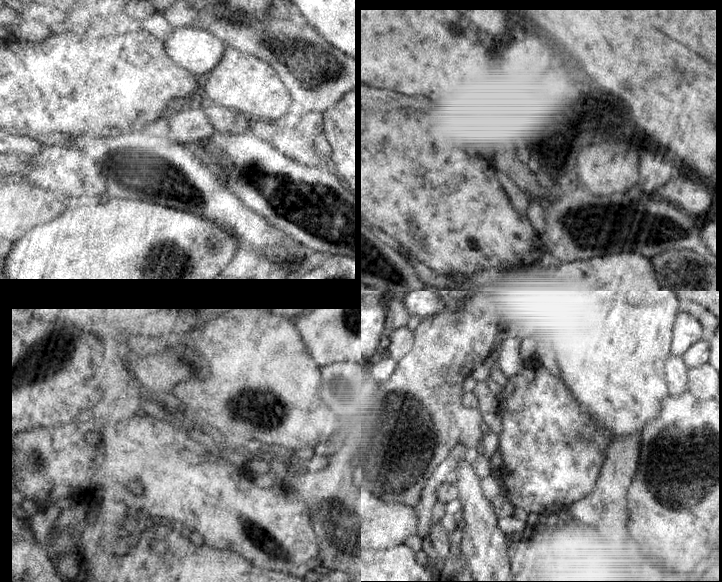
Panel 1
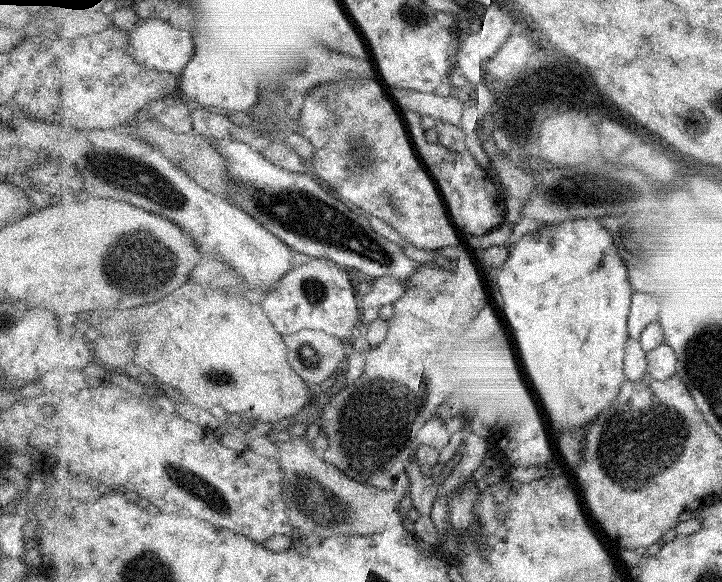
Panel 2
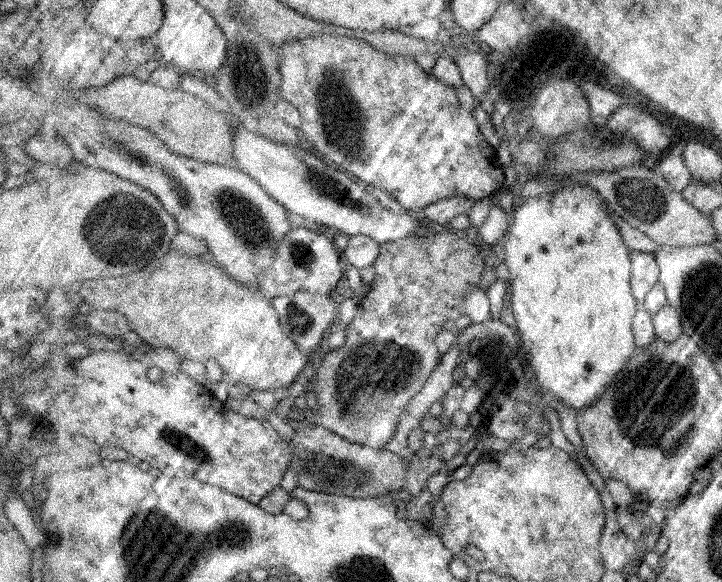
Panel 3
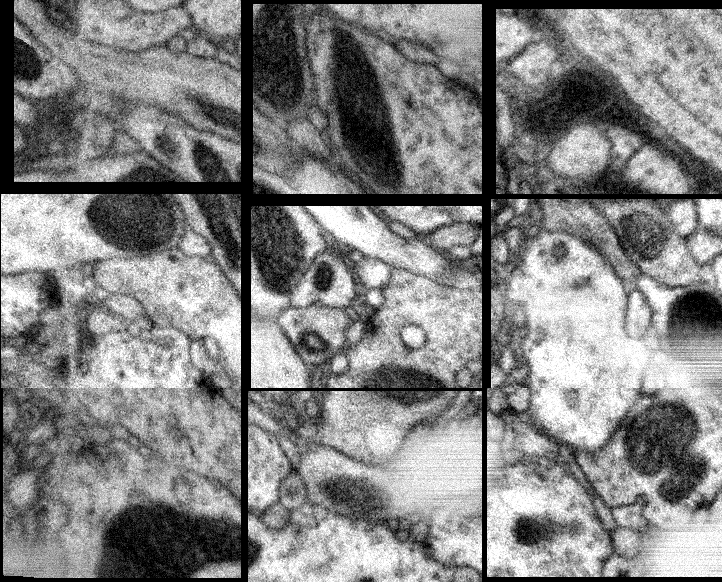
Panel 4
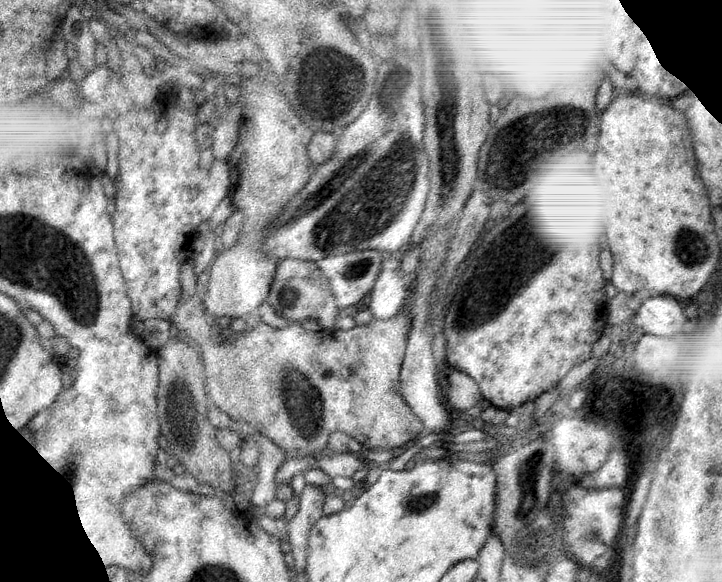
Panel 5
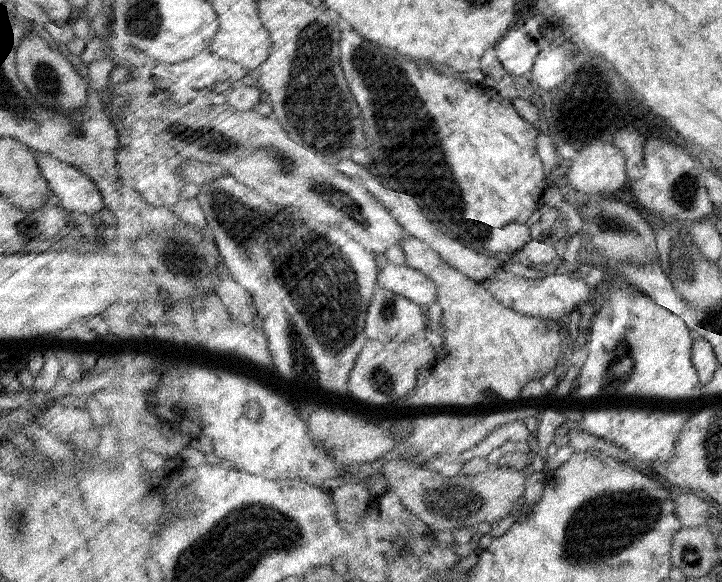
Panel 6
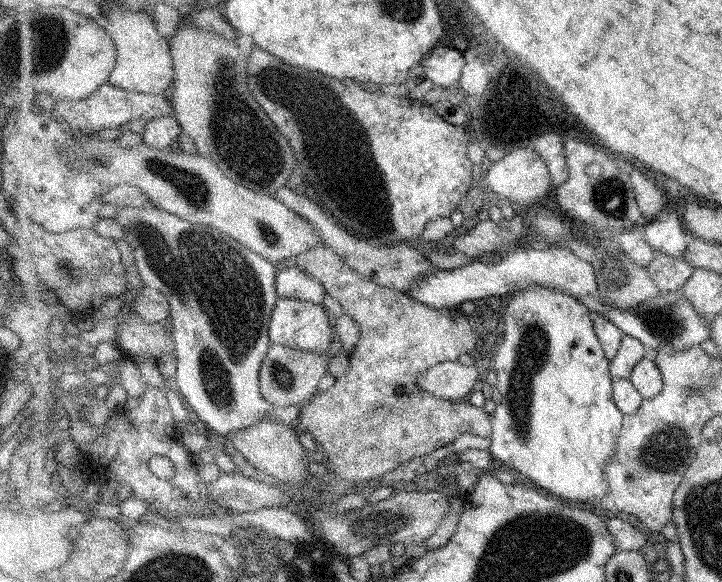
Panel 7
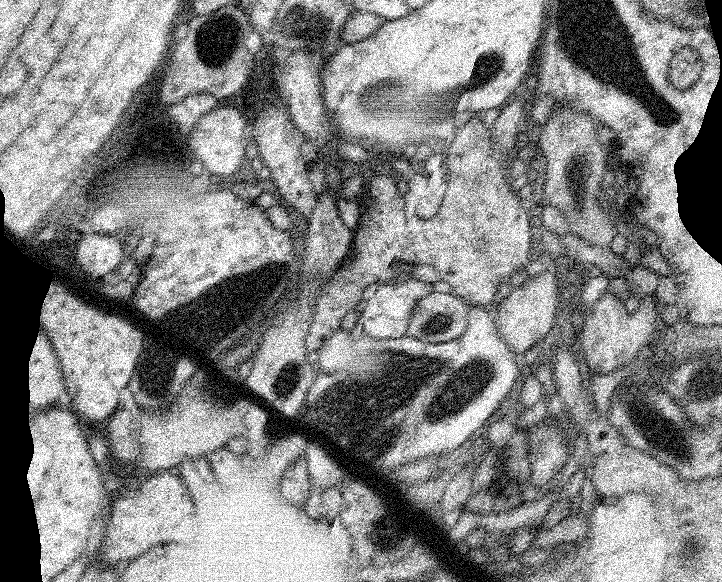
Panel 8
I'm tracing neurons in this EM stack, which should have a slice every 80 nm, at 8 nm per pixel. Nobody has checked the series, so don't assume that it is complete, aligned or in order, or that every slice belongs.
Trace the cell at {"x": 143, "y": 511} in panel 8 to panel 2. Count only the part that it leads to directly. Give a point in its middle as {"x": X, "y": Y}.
{"x": 217, "y": 78}

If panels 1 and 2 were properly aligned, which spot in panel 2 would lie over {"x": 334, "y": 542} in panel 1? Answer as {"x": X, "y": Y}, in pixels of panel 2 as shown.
{"x": 296, "y": 508}

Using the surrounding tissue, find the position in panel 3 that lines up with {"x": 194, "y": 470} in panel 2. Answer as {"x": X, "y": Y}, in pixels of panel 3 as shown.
{"x": 189, "y": 434}

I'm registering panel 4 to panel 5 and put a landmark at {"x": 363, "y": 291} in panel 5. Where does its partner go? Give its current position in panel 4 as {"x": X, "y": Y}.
{"x": 347, "y": 283}

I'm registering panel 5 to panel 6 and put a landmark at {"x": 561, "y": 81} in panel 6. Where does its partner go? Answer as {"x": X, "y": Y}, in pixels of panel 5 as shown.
{"x": 644, "y": 366}

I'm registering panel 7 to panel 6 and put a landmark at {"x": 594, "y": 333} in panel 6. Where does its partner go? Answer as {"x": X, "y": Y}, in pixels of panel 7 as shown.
{"x": 503, "y": 310}

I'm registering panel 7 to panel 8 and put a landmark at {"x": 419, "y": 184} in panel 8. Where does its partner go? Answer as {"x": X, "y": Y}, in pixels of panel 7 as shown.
{"x": 464, "y": 381}

